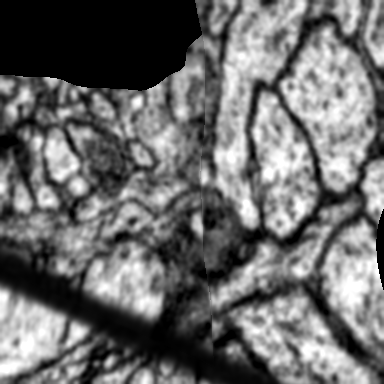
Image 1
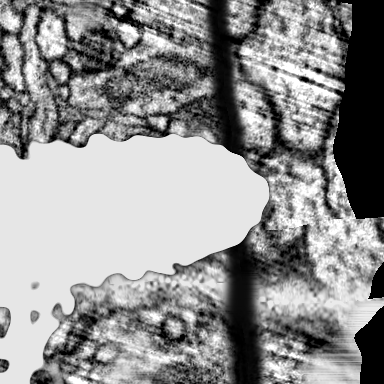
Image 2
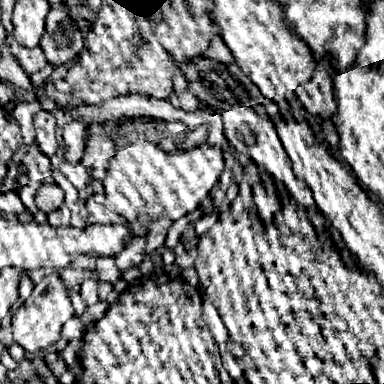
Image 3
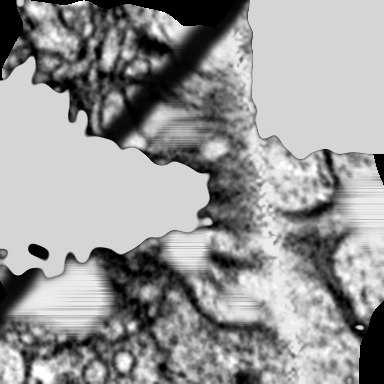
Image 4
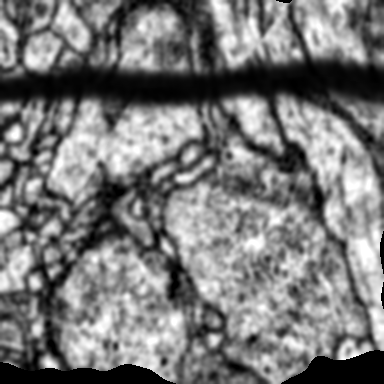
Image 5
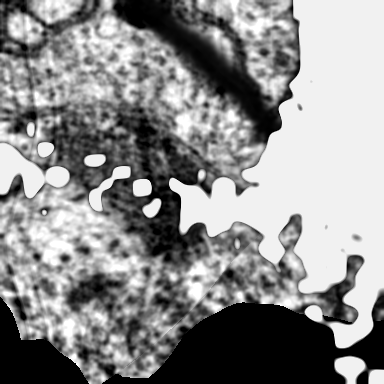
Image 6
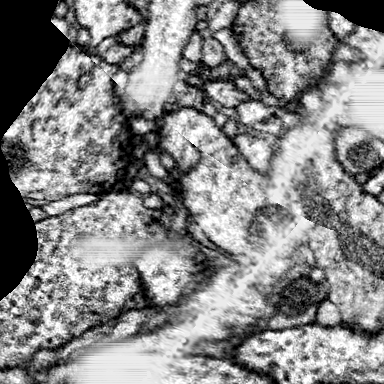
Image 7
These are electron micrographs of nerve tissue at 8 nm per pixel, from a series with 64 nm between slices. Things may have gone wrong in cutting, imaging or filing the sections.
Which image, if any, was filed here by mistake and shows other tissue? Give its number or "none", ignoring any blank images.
6

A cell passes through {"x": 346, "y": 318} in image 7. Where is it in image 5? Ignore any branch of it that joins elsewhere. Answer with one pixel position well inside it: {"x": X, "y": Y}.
{"x": 155, "y": 42}

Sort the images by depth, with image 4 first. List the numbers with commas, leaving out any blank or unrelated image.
4, 1, 2, 7, 3, 5

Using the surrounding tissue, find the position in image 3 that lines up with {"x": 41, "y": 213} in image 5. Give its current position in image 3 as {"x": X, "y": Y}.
{"x": 108, "y": 232}

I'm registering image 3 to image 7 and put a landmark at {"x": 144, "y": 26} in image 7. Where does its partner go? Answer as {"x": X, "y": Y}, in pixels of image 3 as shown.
{"x": 55, "y": 267}

